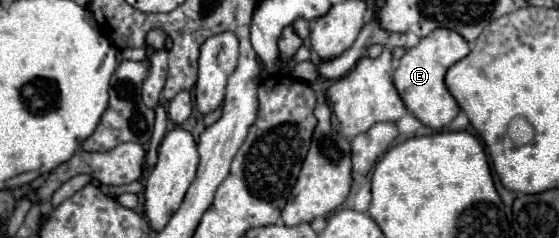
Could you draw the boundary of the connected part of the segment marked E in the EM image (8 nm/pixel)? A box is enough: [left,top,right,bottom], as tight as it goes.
[393,28,469,130]

